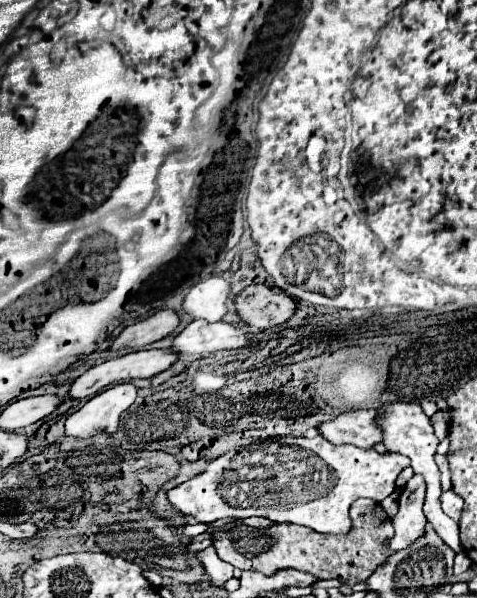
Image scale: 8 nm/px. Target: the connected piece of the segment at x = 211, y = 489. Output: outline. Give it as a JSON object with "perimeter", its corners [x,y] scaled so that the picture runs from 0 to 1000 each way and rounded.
{"perimeter":[[[644,722],[644,731],[593,729],[526,749],[497,756],[488,766],[447,769],[426,793],[358,816],[350,823],[354,839],[426,876],[484,863],[543,863],[572,873],[639,876],[677,893],[732,893],[740,883],[732,843],[748,833],[803,839],[828,823],[836,789],[857,779],[857,769],[841,759],[799,763],[790,753],[702,746],[669,724],[652,731],[652,722]]]}

